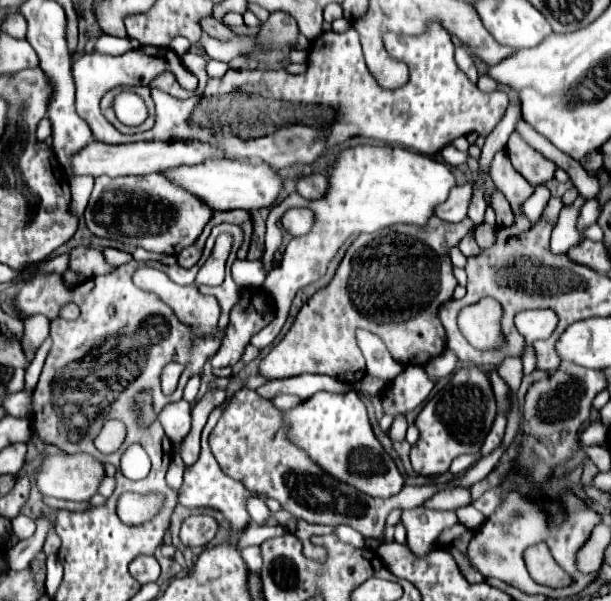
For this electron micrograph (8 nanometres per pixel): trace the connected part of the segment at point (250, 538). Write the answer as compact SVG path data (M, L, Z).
M250 525L246 529L246 533L242 533L242 537L238 539L238 549L244 549L248 545L260 545L264 541L279 537L286 533L286 529L282 525L264 526L260 525Z

